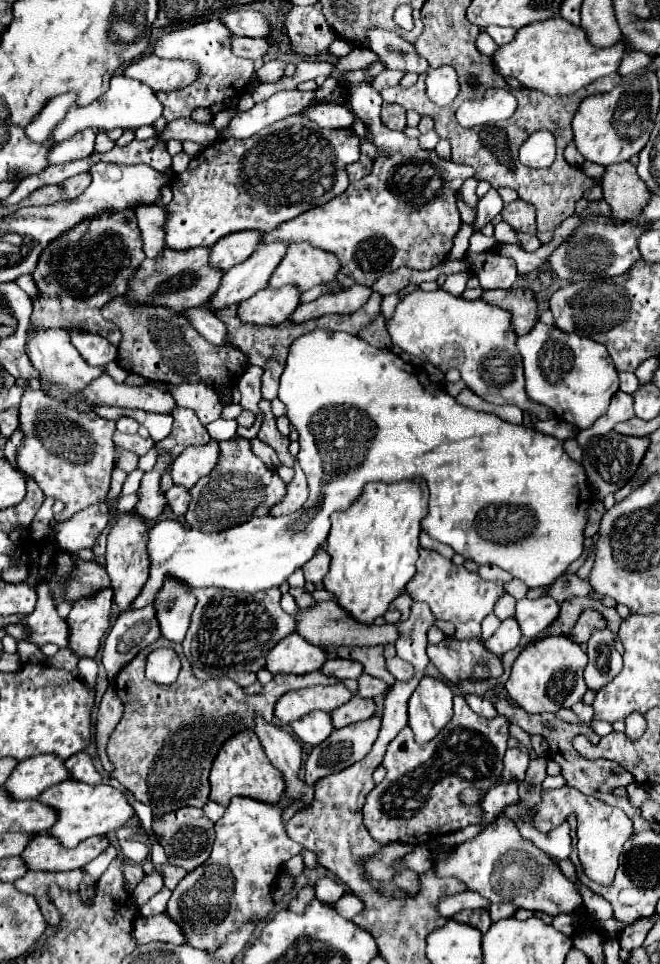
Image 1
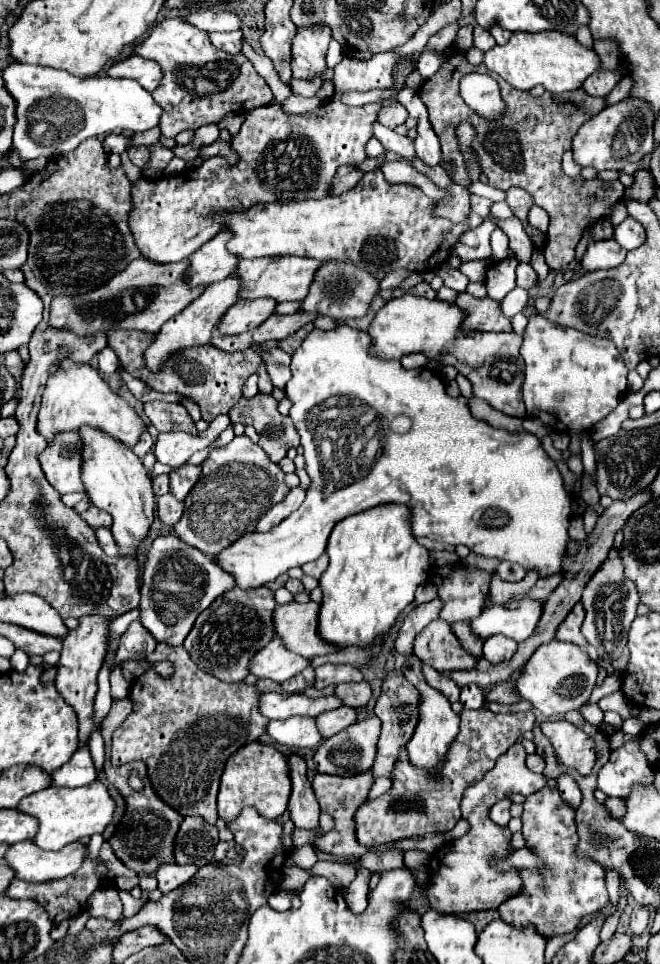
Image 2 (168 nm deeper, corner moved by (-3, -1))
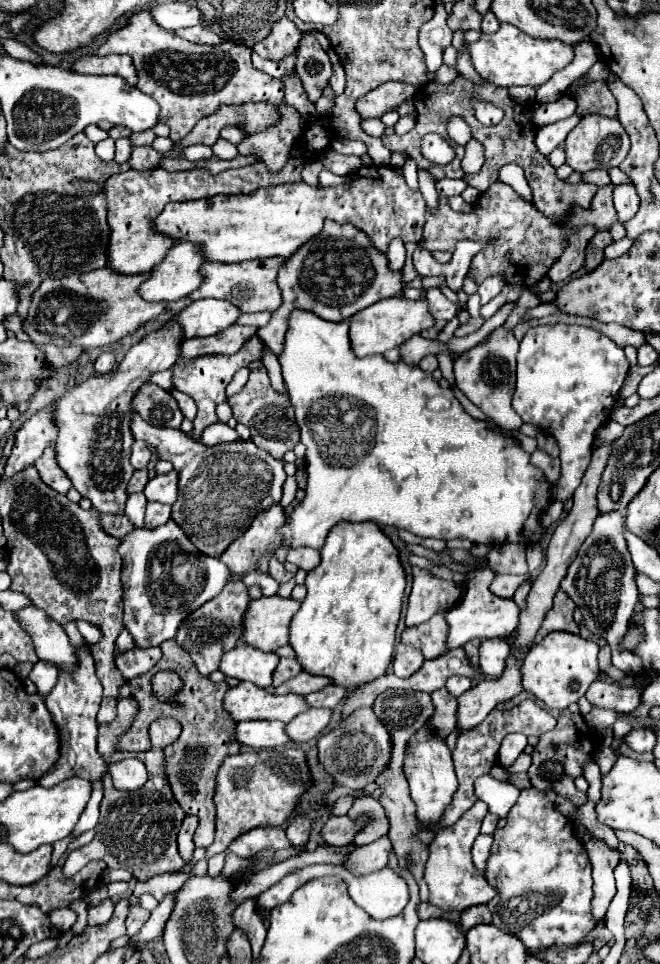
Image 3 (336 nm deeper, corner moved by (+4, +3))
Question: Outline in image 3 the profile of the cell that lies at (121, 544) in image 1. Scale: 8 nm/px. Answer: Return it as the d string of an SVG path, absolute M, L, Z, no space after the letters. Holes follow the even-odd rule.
M176 316L168 318L168 328L156 328L134 344L116 370L92 376L54 400L54 416L58 424L58 464L68 474L74 488L102 514L124 514L128 500L126 486L134 474L130 464L130 446L134 442L130 432L134 392L154 372L168 370L176 364L176 360L180 360L180 340L184 338L180 338L180 328L176 328L172 320L176 320Z

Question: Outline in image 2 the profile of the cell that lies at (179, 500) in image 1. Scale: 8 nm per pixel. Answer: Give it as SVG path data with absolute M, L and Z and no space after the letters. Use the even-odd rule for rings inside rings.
M163 494L157 498L157 516L163 524L173 526L179 522L183 514L183 502L175 500L171 494Z

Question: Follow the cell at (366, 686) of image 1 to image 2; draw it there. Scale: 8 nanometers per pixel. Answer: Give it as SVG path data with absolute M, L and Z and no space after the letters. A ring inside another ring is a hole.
M363 680L363 682L357 682L357 684L339 684L333 692L345 706L351 706L351 708L359 708L359 706L365 706L371 698L371 688L369 684Z

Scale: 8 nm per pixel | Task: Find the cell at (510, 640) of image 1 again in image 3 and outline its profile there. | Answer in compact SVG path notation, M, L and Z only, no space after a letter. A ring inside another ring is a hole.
M488 638L480 644L480 668L486 676L498 678L504 672L504 662L510 652L510 644L504 638Z

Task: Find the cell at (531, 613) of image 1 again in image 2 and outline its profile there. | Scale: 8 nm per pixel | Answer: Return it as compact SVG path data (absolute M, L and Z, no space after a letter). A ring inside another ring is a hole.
M491 598L483 606L481 614L469 622L471 632L485 640L495 634L503 634L513 638L515 642L523 642L529 638L541 618L543 604L539 600L511 600L497 604Z

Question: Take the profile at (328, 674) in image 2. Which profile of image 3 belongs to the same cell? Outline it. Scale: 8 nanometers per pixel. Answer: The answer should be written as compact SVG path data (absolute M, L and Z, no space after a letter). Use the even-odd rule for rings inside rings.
M300 672L298 676L294 676L292 680L284 682L282 686L274 688L276 694L300 694L300 696L308 696L324 686L332 684L332 680L328 680L326 676L312 676L310 672Z

